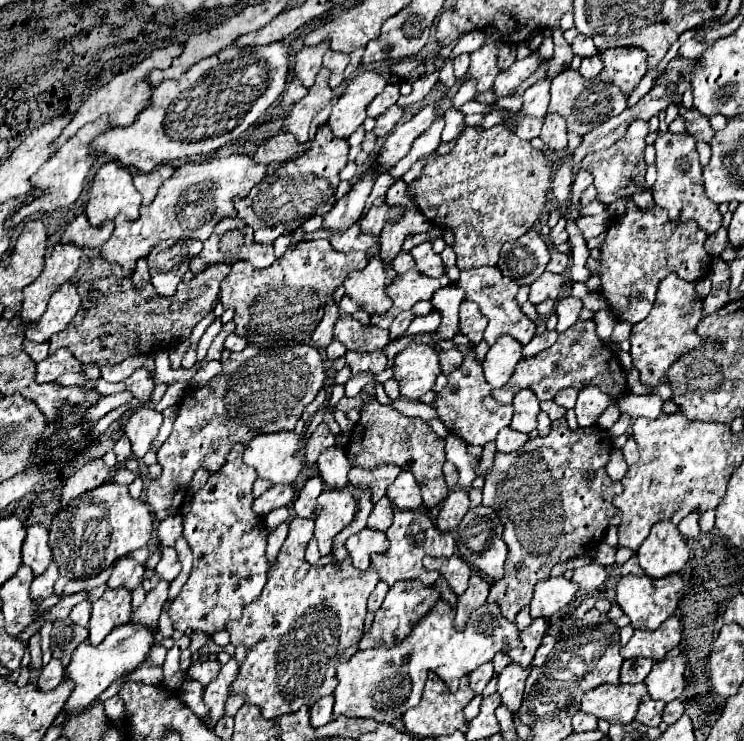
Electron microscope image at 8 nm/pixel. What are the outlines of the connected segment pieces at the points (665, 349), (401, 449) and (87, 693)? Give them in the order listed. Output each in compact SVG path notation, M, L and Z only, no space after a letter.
M676 273L664 277L658 285L658 295L652 311L640 323L632 325L630 331L630 355L634 369L640 371L640 383L654 389L664 383L670 365L688 349L704 345L704 341L694 333L698 321L702 319L702 301L694 291L694 283L682 281Z
M364 391L360 393L360 397L364 405L360 409L358 423L350 433L350 443L346 447L350 465L362 469L376 469L388 463L400 465L416 477L426 507L436 507L438 503L442 503L448 497L448 487L442 475L442 463L446 461L444 439L440 439L424 419L406 417L398 411L392 411L388 405L378 403L374 395L368 395Z
M124 623L116 629L112 629L112 633L98 645L90 645L88 641L80 643L78 649L72 653L70 663L66 665L64 671L64 679L74 683L74 689L68 697L68 701L64 703L62 713L70 715L76 709L84 709L88 707L92 701L98 699L98 695L116 679L122 677L122 673L134 671L150 653L150 647L154 645L154 637L148 629L144 629L142 625L132 625L132 623Z

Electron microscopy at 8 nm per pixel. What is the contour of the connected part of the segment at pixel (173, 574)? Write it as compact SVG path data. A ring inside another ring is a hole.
M168 547L168 549L162 549L162 559L160 563L156 565L156 573L160 575L160 579L166 579L166 581L172 581L176 579L178 573L180 573L180 563L178 563L178 557L176 557L176 551L174 547Z

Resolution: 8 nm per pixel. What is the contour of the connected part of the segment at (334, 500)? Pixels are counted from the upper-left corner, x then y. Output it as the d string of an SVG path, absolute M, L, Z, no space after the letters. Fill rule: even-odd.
M326 489L318 497L320 515L316 517L314 537L318 541L320 555L332 551L332 537L342 531L356 515L356 499L352 489Z

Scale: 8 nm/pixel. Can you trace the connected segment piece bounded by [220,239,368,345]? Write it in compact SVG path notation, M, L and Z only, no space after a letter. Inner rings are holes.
M326 239L300 241L296 249L288 249L266 269L254 269L248 261L236 261L222 283L220 303L224 309L234 309L234 333L246 337L252 345L276 339L310 343L312 329L316 329L324 315L326 299L334 295L350 271L360 271L366 265L366 252L342 253Z

